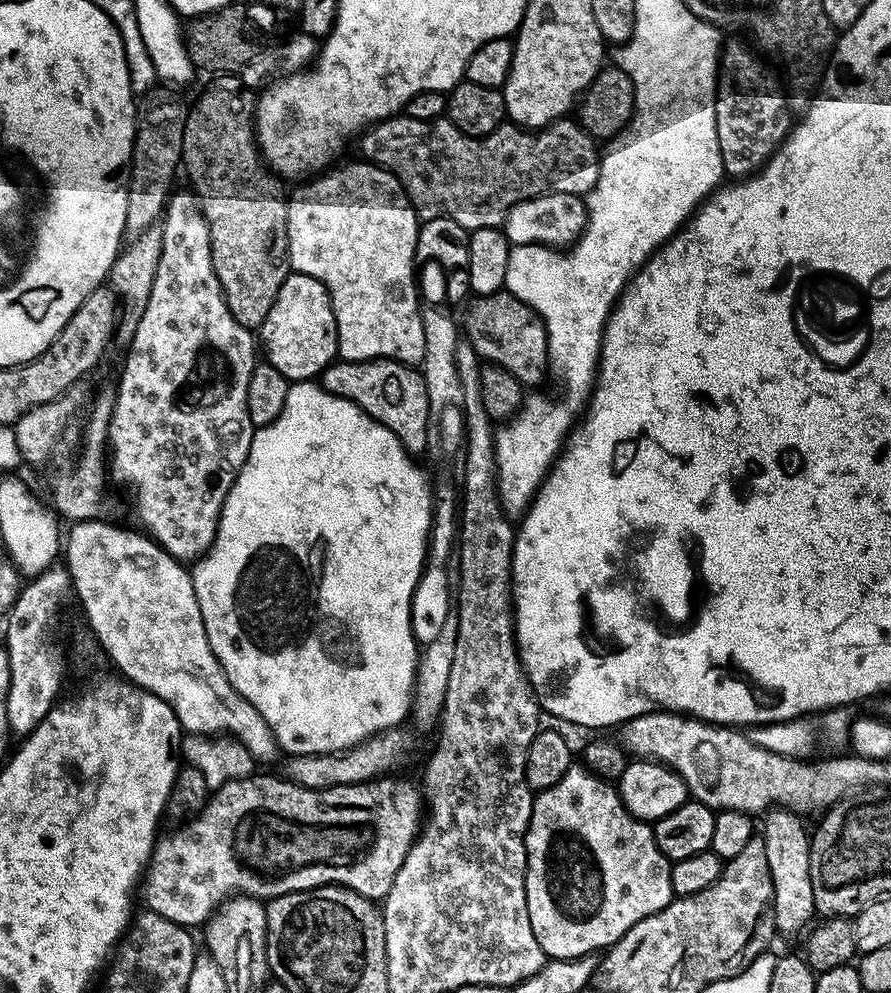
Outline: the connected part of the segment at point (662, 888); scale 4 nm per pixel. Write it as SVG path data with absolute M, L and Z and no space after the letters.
M573 766L566 770L564 777L554 786L550 786L544 792L535 793L532 802L532 813L528 823L528 832L524 835L526 842L526 854L528 855L528 865L526 866L526 906L530 914L530 926L534 930L534 938L538 938L538 946L542 946L545 957L553 960L573 960L579 956L590 956L607 950L613 944L623 938L626 930L642 918L650 914L660 912L667 904L672 903L674 893L672 891L672 864L668 857L658 850L656 839L652 837L653 825L639 820L637 816L632 816L626 810L622 802L620 793L615 783L603 780L595 772L588 771L583 766Z

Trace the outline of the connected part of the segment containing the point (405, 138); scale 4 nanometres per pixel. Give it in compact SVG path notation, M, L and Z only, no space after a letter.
M403 114L381 120L359 137L363 159L388 169L400 180L405 193L421 217L454 218L463 228L499 228L518 202L547 192L565 192L583 197L598 182L601 149L575 119L565 118L539 130L505 122L488 136L462 134L447 118L415 120Z

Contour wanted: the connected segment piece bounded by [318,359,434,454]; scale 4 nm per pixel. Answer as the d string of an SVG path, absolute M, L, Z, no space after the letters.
M337 359L320 373L318 380L327 392L354 401L363 412L389 428L409 454L417 454L427 446L428 419L433 419L434 404L425 377L415 367L398 360Z

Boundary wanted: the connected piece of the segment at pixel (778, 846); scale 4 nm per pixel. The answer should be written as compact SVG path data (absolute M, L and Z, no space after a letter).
M779 806L773 807L763 820L762 839L766 850L766 862L770 862L770 878L774 882L772 913L777 933L785 932L788 936L794 935L795 932L803 933L813 923L812 916L817 915L814 886L810 882L812 842L809 829L804 829L804 824L800 821L803 819L797 813Z

